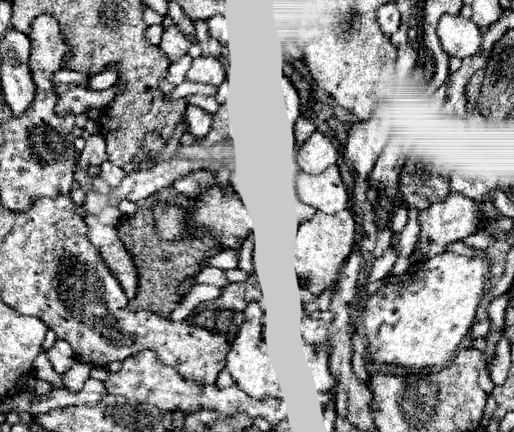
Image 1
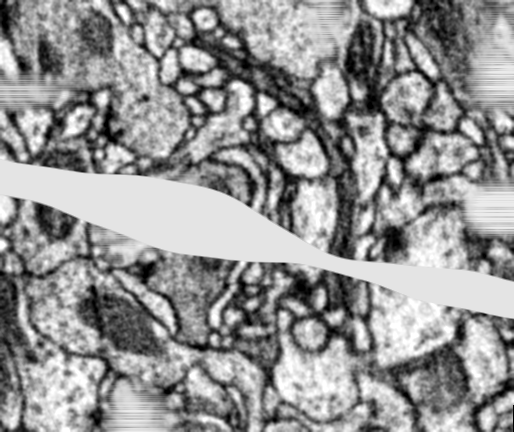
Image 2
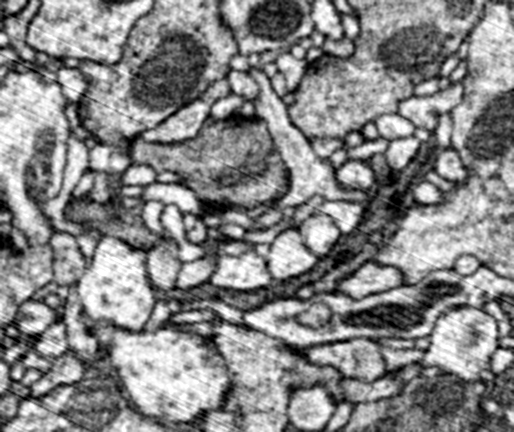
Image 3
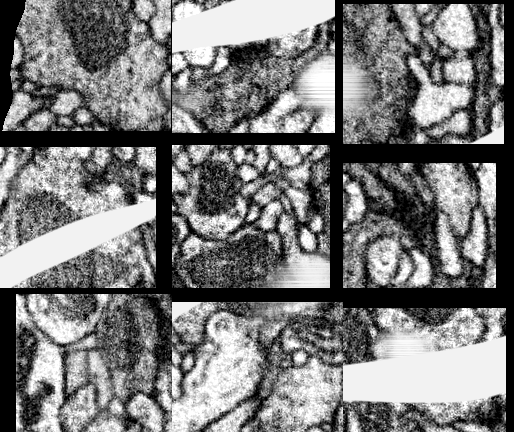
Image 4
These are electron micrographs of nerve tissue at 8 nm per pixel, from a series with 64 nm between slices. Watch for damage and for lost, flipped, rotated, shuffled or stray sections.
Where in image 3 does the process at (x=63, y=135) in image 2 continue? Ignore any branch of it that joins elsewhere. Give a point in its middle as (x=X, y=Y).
(x=327, y=19)

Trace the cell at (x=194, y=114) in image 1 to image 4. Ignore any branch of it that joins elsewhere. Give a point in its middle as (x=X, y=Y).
(x=383, y=256)

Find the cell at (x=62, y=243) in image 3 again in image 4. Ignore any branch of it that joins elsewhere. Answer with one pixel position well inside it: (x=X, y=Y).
(x=296, y=126)

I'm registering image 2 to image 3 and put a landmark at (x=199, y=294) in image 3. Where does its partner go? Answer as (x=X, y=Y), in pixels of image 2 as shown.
(x=333, y=282)

